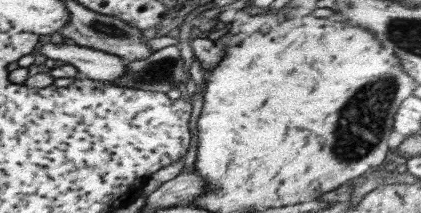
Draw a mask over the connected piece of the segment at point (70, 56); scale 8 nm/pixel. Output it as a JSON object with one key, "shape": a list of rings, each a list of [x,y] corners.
{"shape":[[[49,42],[32,52],[39,59],[65,61],[76,67],[83,77],[95,81],[111,81],[126,72],[126,60],[103,51],[81,47],[80,45],[55,44]]]}

